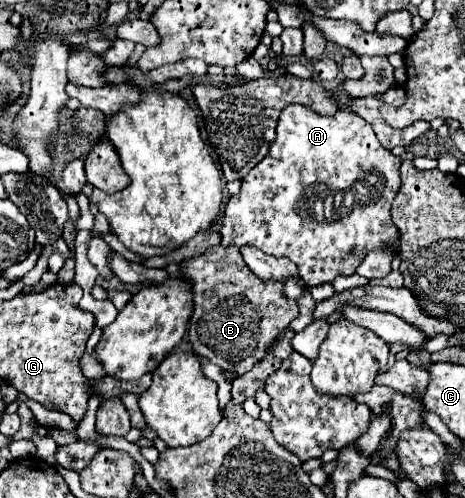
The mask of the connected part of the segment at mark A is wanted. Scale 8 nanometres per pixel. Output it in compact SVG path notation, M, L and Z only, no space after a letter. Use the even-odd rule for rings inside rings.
M289 105L281 111L279 117L279 125L277 125L277 137L269 147L269 153L265 155L265 159L261 163L257 163L247 177L241 181L241 191L237 195L233 195L223 211L223 223L221 223L221 245L235 245L241 247L245 243L261 249L267 255L273 257L287 257L289 261L293 261L299 269L299 277L305 281L307 287L313 285L321 285L321 283L331 283L335 277L339 275L353 275L355 269L361 265L361 261L365 259L365 255L373 249L383 249L385 245L397 245L399 241L399 233L397 227L391 221L391 203L401 187L401 177L399 177L399 165L401 165L401 157L391 155L389 149L385 149L379 139L375 137L371 125L357 117L357 113L353 111L345 111L339 109L335 115L319 115L315 111L311 111L309 107L299 107L299 105Z

